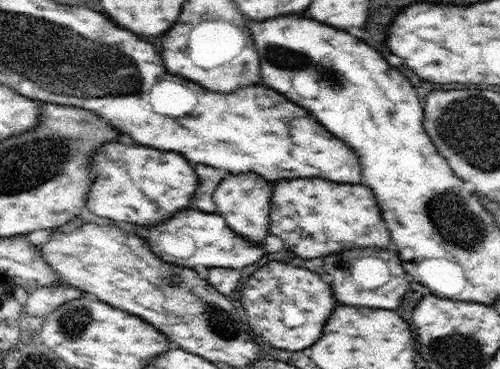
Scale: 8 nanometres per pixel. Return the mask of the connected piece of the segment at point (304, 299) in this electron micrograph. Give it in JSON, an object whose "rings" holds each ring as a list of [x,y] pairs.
{"rings":[[[269,262],[249,276],[241,291],[241,304],[254,336],[265,338],[265,342],[275,348],[295,352],[313,346],[321,338],[335,300],[331,286],[323,282],[319,274],[303,268],[289,268],[283,262]]]}

